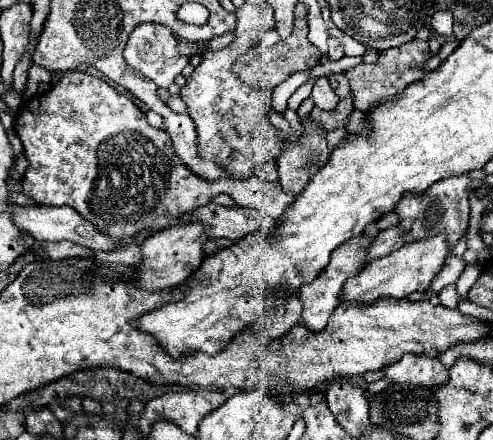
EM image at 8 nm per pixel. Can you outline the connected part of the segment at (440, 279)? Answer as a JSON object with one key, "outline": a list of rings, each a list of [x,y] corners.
{"outline":[[[449,254],[449,260],[443,264],[441,272],[439,272],[439,274],[437,274],[437,276],[431,280],[431,284],[429,284],[429,290],[433,290],[433,292],[439,292],[441,288],[445,288],[445,286],[449,286],[449,284],[455,284],[455,282],[457,282],[457,278],[461,276],[463,268],[465,268],[465,262],[463,262],[463,258]]]}

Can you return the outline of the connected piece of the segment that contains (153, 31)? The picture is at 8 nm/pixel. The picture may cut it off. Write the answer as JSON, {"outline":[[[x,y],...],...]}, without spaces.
{"outline":[[[145,22],[129,34],[129,42],[123,50],[123,56],[133,70],[151,78],[159,88],[169,88],[175,82],[175,78],[183,72],[183,68],[189,64],[189,60],[177,52],[177,40],[173,32],[167,26],[159,26],[153,22]]]}

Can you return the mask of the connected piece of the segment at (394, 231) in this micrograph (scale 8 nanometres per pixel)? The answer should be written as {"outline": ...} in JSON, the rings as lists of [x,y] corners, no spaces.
{"outline":[[[395,226],[395,228],[389,228],[389,230],[383,230],[377,234],[375,242],[369,246],[369,254],[367,254],[367,260],[375,260],[375,258],[381,258],[381,256],[387,256],[395,250],[399,250],[403,246],[401,242],[401,230]]]}

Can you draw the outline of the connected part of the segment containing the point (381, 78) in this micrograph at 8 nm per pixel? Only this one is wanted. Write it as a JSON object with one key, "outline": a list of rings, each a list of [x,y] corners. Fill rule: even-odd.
{"outline":[[[411,40],[405,46],[385,50],[375,64],[359,64],[359,66],[351,68],[347,72],[347,78],[349,78],[349,84],[351,84],[351,92],[355,94],[355,106],[365,114],[371,112],[383,100],[399,94],[407,84],[411,84],[415,80],[421,80],[427,72],[421,70],[421,68],[413,68],[411,64],[421,64],[421,62],[427,62],[427,60],[429,60],[429,44],[421,42],[421,40]],[[385,94],[391,94],[391,96],[385,96]]]}

